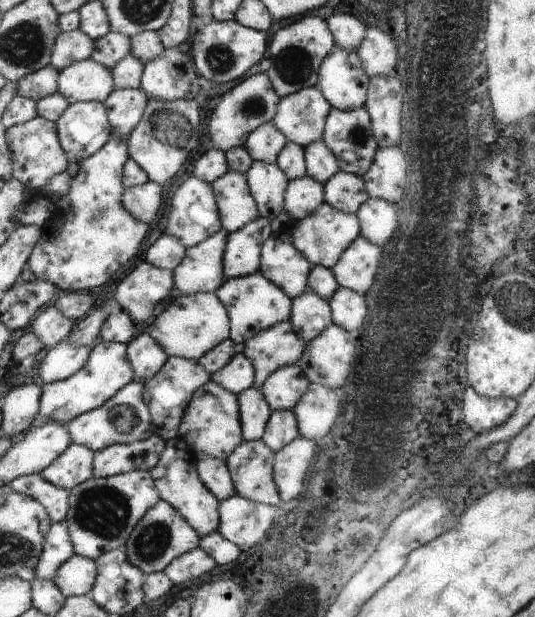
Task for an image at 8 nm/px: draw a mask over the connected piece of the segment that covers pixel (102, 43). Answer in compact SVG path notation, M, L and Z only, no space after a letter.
M110 32L97 41L93 58L113 70L123 59L133 53L133 38L120 32Z

